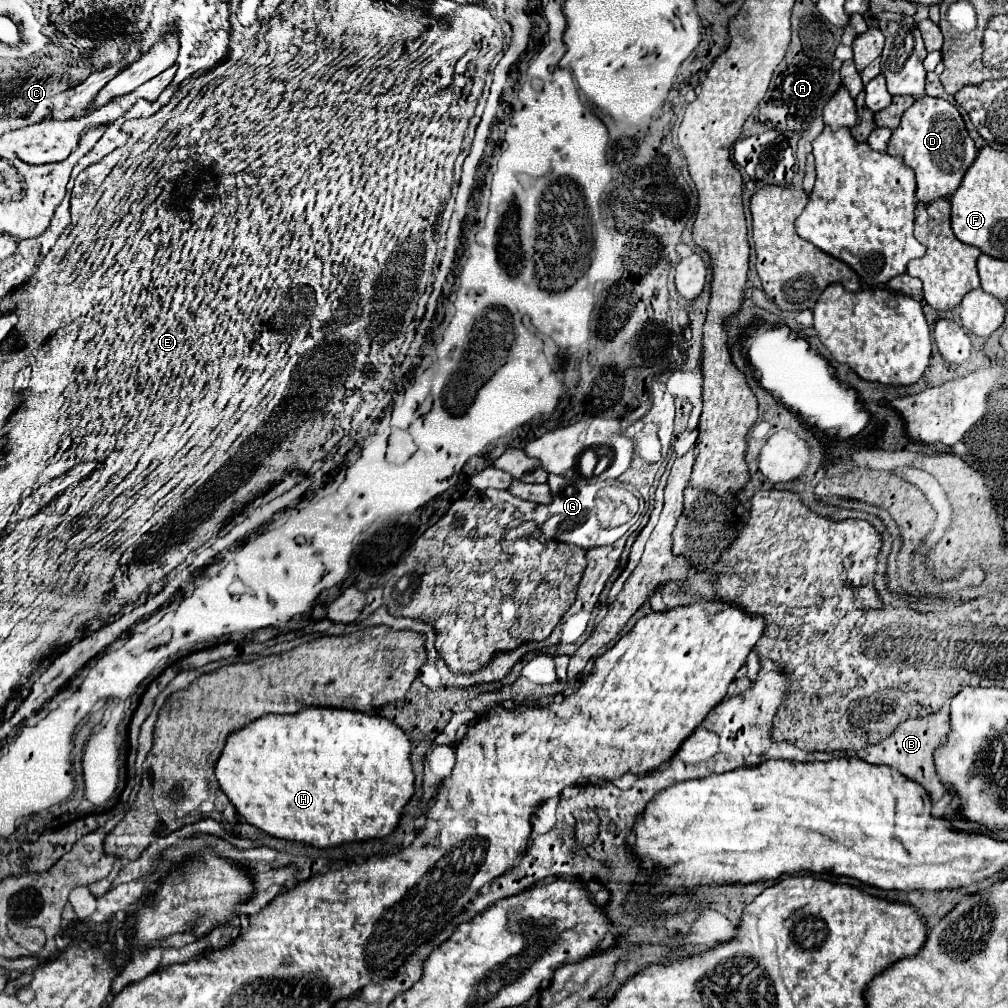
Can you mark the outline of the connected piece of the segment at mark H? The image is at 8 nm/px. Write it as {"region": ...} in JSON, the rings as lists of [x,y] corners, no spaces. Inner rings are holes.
{"region":[[[308,706],[302,708],[296,714],[264,714],[258,720],[250,722],[248,726],[232,732],[226,740],[226,746],[216,762],[216,778],[222,788],[222,792],[230,798],[234,808],[246,818],[248,824],[264,830],[270,836],[284,838],[284,840],[296,840],[296,842],[306,842],[318,848],[328,848],[328,846],[338,846],[342,842],[360,842],[360,840],[370,840],[370,838],[384,838],[394,828],[398,826],[402,808],[414,794],[414,774],[410,766],[410,740],[406,734],[390,720],[382,716],[372,716],[364,714],[358,710],[346,710],[346,708],[324,708],[324,706]]]}

